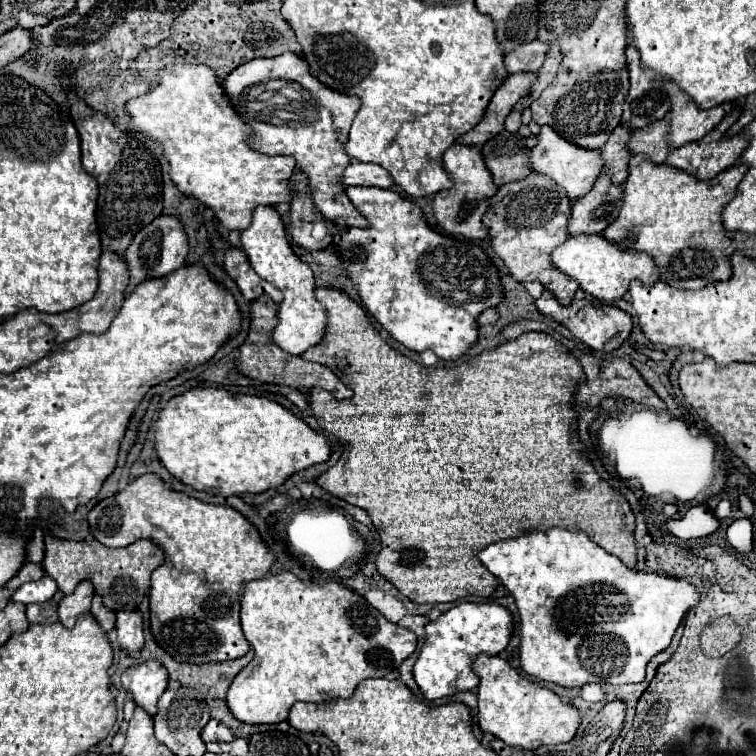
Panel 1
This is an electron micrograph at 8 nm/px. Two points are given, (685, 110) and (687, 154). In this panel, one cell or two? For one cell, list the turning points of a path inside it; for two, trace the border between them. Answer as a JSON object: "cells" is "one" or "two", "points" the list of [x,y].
{"cells":"two","points":[[671,150],[679,149],[682,145],[702,139],[704,135],[707,135],[716,125],[719,125],[724,120],[724,117],[733,110],[735,105]]}

